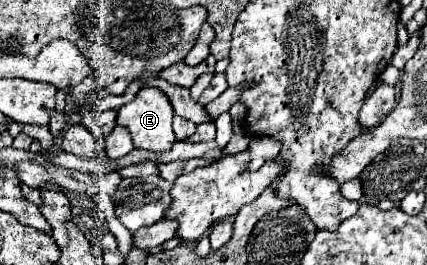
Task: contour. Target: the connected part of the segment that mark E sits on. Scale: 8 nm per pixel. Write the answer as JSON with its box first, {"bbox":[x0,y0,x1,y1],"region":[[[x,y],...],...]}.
{"bbox":[117,88,175,152],"region":[[[141,88],[133,102],[129,102],[129,104],[125,104],[125,106],[121,106],[117,110],[117,124],[131,132],[135,148],[163,152],[163,150],[169,150],[173,146],[173,142],[175,142],[175,134],[173,134],[173,128],[171,128],[173,116],[175,116],[173,106],[171,106],[171,102],[167,100],[167,96],[161,90]]]}

